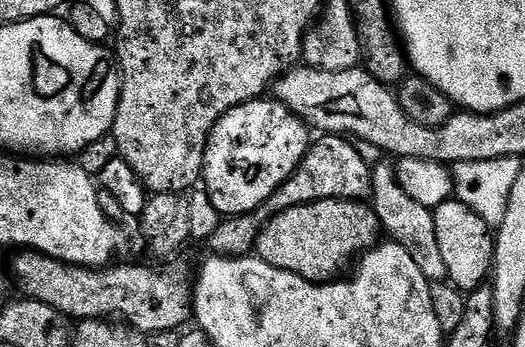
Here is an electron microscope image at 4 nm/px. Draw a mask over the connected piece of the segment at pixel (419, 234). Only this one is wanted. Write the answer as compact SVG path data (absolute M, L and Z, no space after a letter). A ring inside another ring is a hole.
M392 163L375 164L372 165L372 169L371 207L379 218L384 235L392 243L403 246L403 250L407 250L407 254L411 254L413 261L419 265L419 270L423 270L423 274L430 282L444 281L447 277L447 266L444 264L443 254L439 250L439 241L435 239L433 209L419 206L419 202L415 202L415 198L411 198L411 194L407 194L407 190L403 190L403 186L399 186L397 169Z

